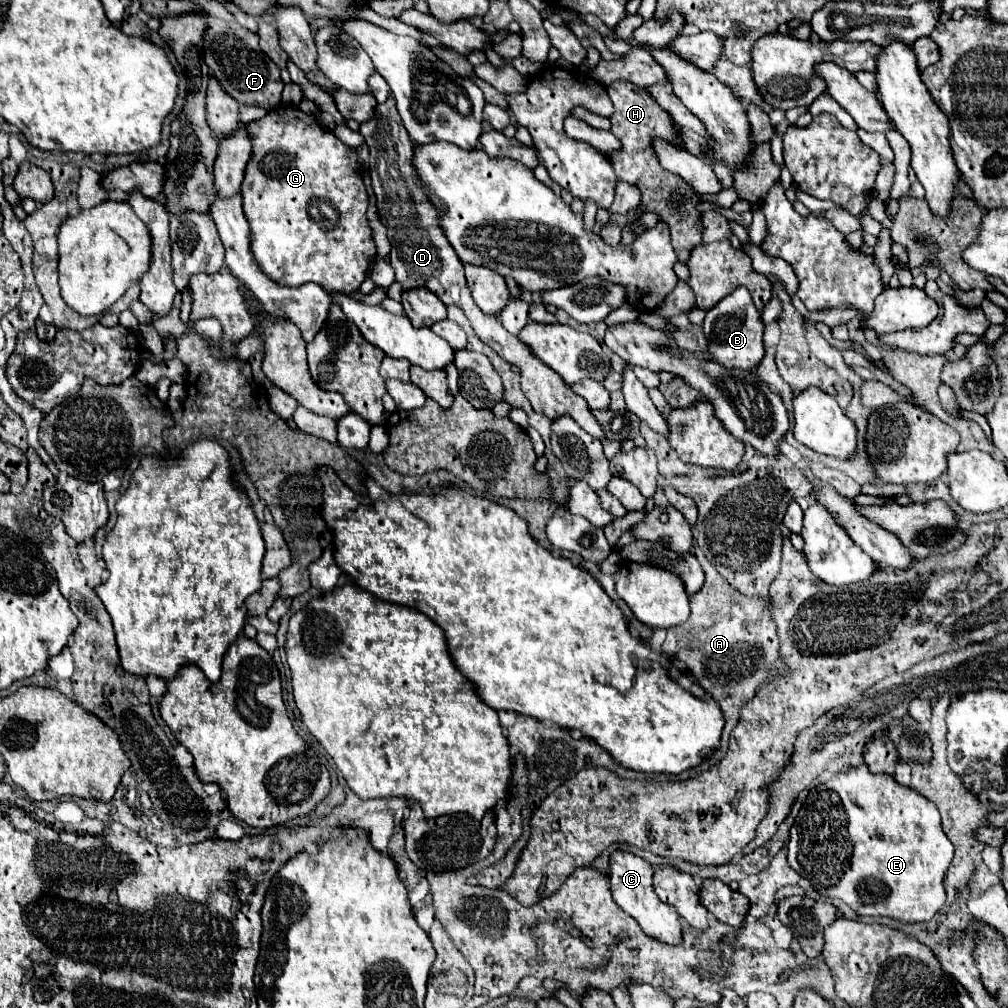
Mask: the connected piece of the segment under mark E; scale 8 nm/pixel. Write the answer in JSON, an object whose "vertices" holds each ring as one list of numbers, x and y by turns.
{"vertices":[[862,764,858,768,850,768,846,772,840,772,832,780,828,780,824,784,818,784,810,790,804,806,800,808,800,812,798,812,792,828,790,828,790,842,788,842,786,848,788,848,790,868,794,868,802,878,808,878,812,882,812,886,822,896,840,898,852,910,864,912,866,916,888,916,888,918,896,918,896,920,902,920,902,922,926,922,926,920,932,920,934,914,946,902,946,892,944,892,942,880,944,880,944,874,946,874,946,870,950,866,950,860,954,856,954,848,952,848,952,842,944,836,944,832,940,828,940,812,938,812,936,804,932,804,926,796,920,796,916,790,898,784,894,780,894,776,890,776,890,774,872,774,866,764]]}

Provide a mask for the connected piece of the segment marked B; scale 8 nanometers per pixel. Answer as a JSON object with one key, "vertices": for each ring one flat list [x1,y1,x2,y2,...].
{"vertices":[[736,288,736,292,720,300,716,308,710,308,702,328,708,338,708,354,722,366,738,366,742,370,750,370,764,358,764,322,760,320,760,310,756,310,756,306,752,304,752,296,746,288]]}

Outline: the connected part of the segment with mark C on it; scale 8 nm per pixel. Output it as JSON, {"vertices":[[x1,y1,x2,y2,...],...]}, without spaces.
{"vertices":[[620,850,610,856,610,890,612,890,614,902,640,924,646,936,664,944,680,944,682,940,680,916,676,908,672,908,670,904,662,902,656,896,652,886,652,874,654,874,654,868,640,856,634,856,630,852,620,852]]}

